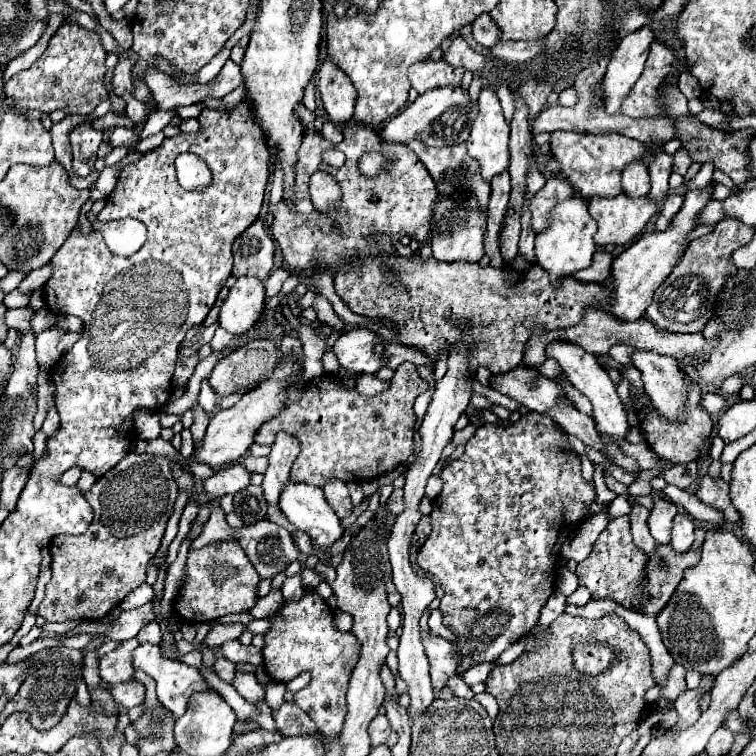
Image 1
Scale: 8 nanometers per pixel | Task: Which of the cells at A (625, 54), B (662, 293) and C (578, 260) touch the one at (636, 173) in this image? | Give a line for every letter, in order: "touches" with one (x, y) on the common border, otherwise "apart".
A: apart
B: apart
C: apart

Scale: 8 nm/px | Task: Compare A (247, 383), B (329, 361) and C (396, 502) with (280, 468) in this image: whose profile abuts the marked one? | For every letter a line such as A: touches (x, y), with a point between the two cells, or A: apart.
A: apart
B: apart
C: apart

